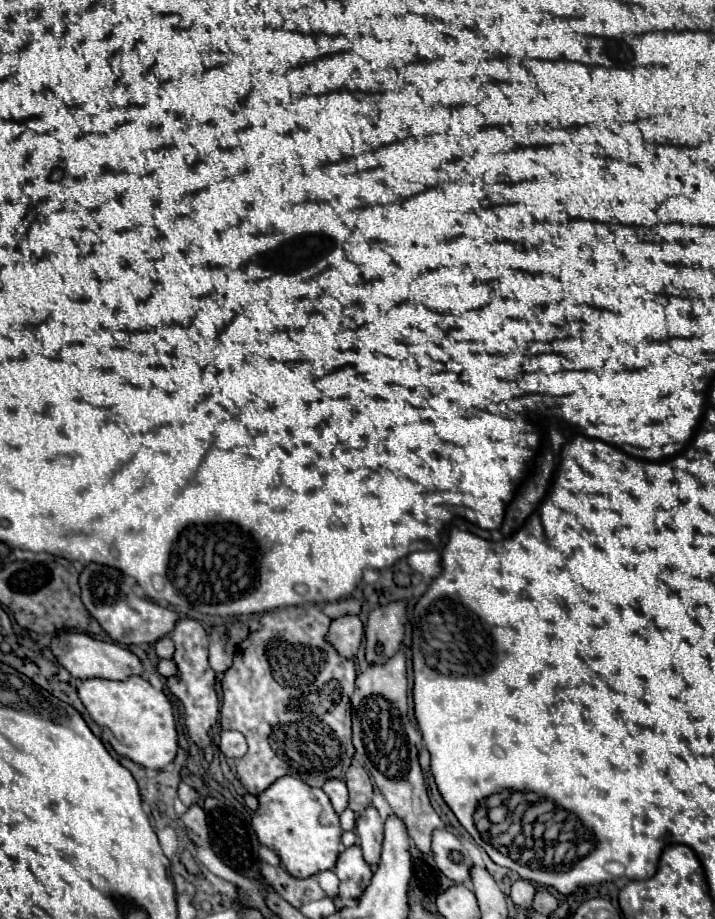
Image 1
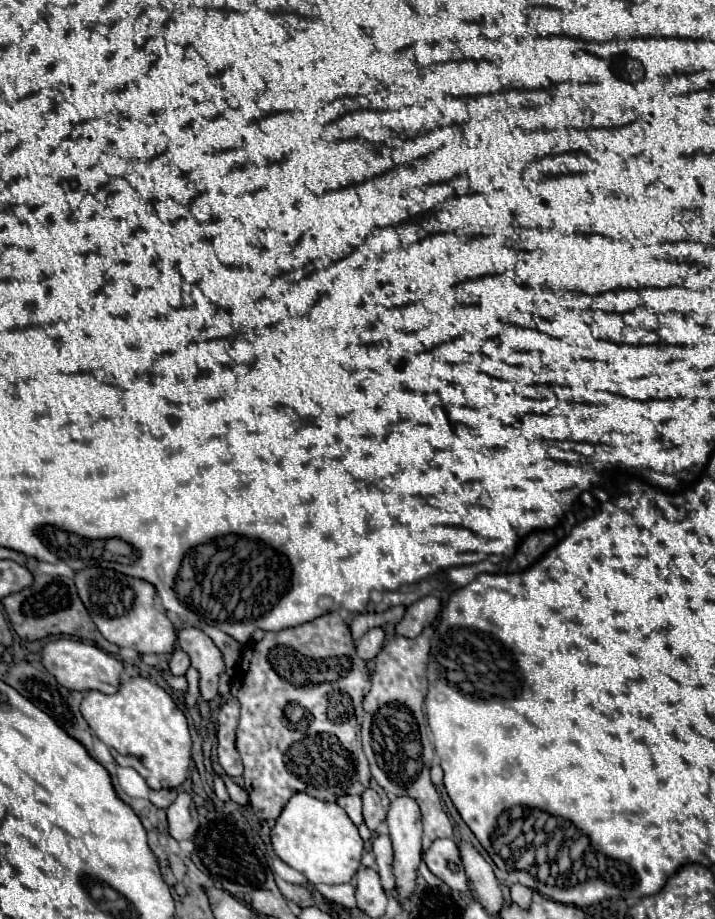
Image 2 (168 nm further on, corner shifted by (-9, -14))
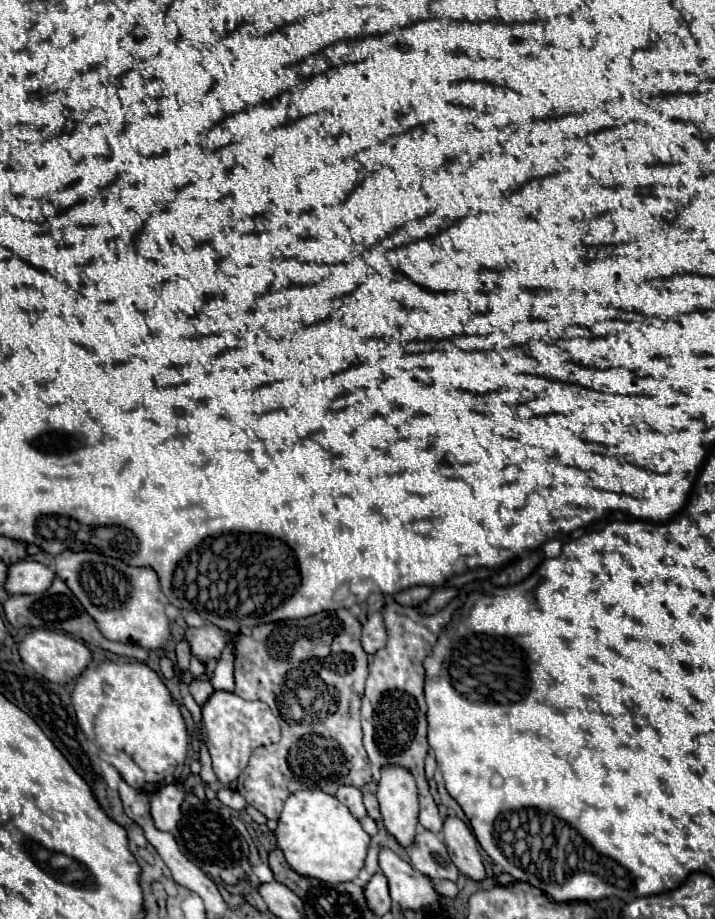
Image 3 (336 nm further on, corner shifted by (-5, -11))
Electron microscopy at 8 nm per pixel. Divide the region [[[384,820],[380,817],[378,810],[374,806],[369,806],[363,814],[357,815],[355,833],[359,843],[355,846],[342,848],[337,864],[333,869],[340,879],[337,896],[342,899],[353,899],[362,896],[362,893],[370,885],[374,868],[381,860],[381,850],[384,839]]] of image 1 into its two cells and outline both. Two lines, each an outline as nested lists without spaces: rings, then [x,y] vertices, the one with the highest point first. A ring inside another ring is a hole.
[[[369,806],[363,814],[357,815],[355,833],[363,858],[372,868],[381,860],[384,839],[384,820],[374,806]]]
[[[358,844],[342,848],[333,869],[333,872],[340,879],[337,896],[342,899],[360,899],[364,890],[370,885],[373,871],[374,868],[364,860]]]

